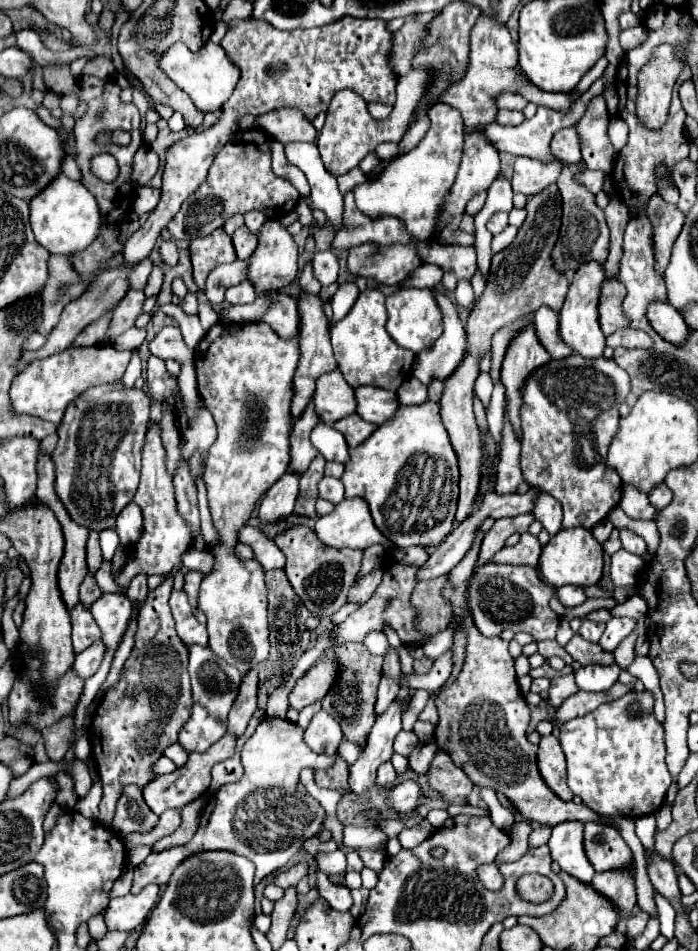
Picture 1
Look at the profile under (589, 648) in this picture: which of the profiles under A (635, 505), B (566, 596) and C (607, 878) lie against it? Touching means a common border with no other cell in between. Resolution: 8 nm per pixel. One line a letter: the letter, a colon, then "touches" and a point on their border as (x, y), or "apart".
A: apart
B: apart
C: apart

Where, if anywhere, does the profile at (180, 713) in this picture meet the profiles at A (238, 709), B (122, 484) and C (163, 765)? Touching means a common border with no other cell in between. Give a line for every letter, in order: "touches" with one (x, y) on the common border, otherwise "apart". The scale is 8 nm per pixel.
A: apart
B: apart
C: touches (152, 764)

